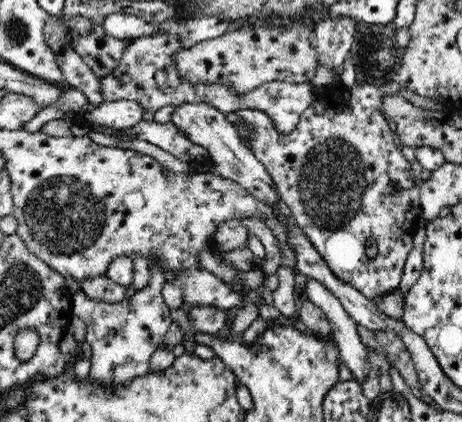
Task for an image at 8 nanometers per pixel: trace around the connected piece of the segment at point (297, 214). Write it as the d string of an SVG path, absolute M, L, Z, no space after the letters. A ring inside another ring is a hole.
M396 80L386 87L356 84L351 90L344 90L334 84L323 88L300 116L296 130L288 134L276 130L268 115L259 110L225 113L235 129L240 124L251 128L247 138L249 150L270 173L282 199L290 207L296 225L305 233L332 274L367 299L389 294L399 286L403 266L423 214L419 201L422 180L414 179L410 161L402 155L388 120L380 113L381 98L390 92L400 95L398 88ZM368 246L376 246L376 256L368 256Z

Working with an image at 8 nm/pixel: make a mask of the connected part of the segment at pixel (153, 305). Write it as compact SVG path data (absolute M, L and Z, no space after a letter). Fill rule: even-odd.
M155 268L150 269L150 285L129 300L98 302L86 297L82 291L74 294L72 314L78 315L86 323L86 341L92 347L92 370L88 377L115 385L149 371L150 358L163 344L172 323L170 307L162 296L162 286L166 284L164 274Z

